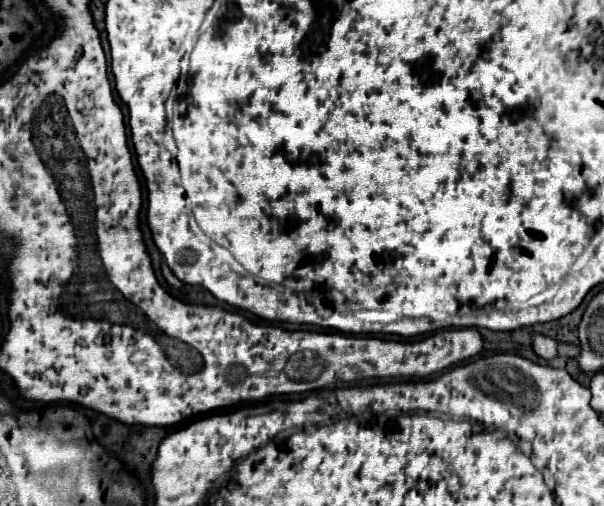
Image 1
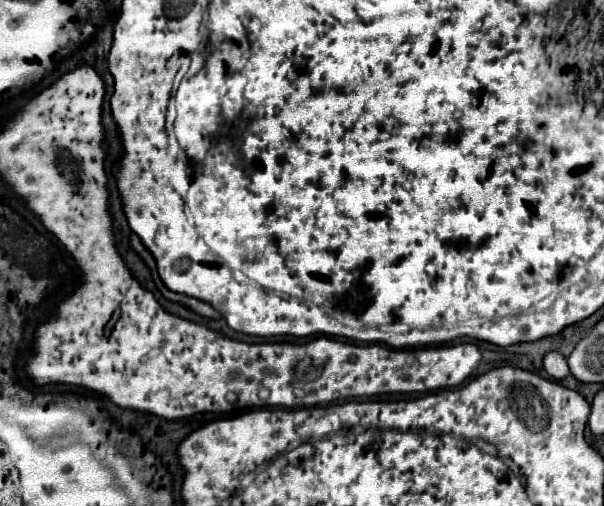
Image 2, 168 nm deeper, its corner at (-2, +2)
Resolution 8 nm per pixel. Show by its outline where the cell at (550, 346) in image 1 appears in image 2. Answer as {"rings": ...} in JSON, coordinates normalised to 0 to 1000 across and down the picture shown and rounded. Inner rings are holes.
{"rings":[[[909,694],[902,706],[899,706],[899,725],[902,733],[919,745],[919,749],[932,749],[939,737],[942,737],[942,725],[939,725],[939,709],[922,698],[922,694]]]}

